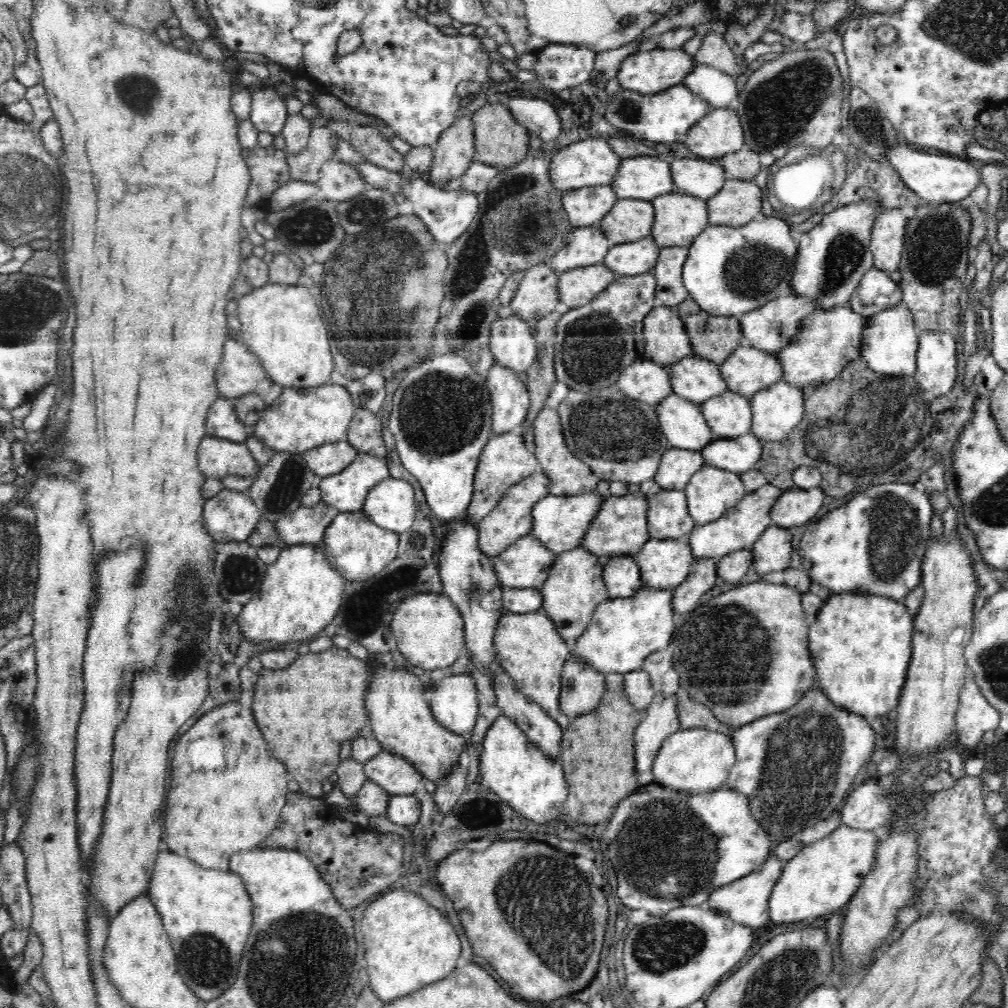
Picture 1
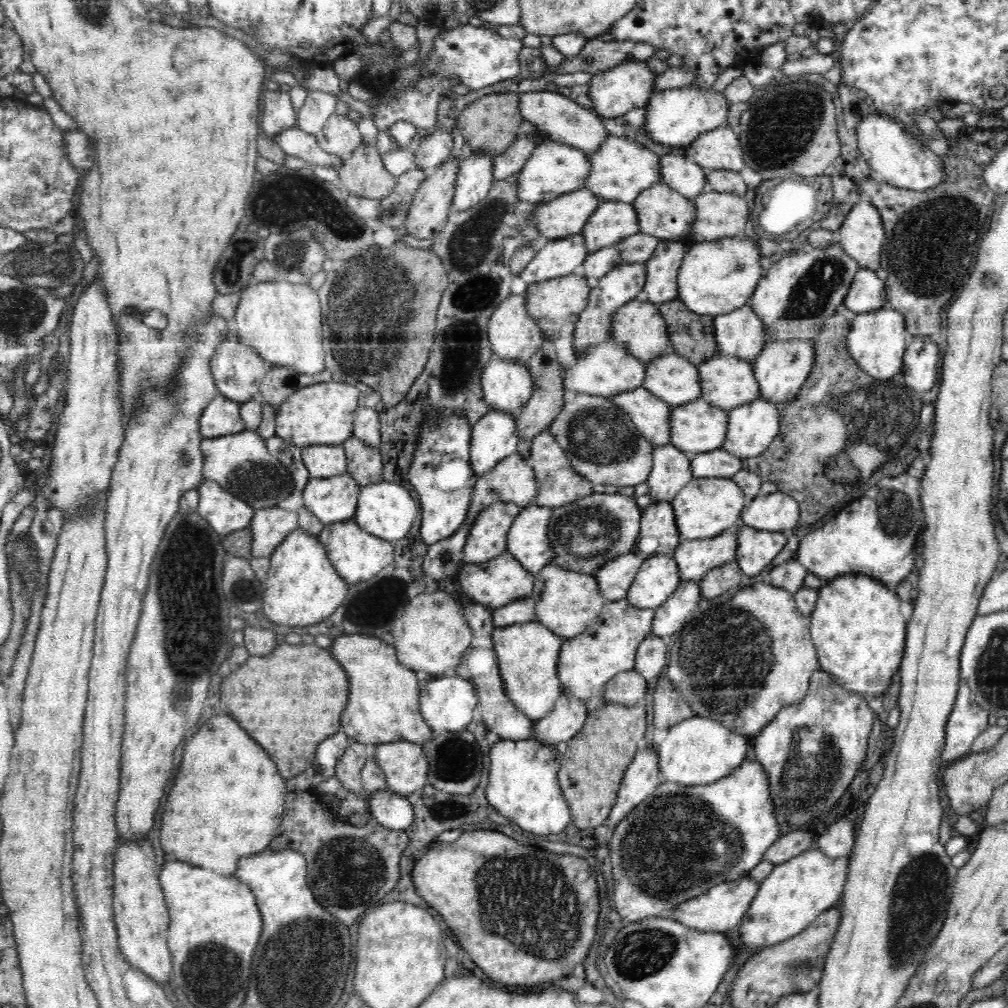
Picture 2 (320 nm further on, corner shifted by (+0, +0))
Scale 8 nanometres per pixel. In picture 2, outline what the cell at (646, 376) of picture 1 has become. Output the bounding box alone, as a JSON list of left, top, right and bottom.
[563,341,648,398]

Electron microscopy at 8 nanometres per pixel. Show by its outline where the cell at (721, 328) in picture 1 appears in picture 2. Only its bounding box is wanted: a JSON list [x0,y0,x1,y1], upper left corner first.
[658,298,718,366]

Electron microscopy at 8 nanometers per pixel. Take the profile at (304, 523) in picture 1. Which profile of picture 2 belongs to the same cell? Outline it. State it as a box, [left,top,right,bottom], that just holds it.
[248,507,299,557]

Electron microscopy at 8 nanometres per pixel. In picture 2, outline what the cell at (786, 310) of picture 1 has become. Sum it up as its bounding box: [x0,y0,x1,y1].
[713,304,768,362]

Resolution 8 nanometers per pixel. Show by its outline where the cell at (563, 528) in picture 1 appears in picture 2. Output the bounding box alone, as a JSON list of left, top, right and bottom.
[507,503,553,574]

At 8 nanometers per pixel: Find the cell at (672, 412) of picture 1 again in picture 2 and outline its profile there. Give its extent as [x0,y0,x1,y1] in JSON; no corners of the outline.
[609,387,671,446]

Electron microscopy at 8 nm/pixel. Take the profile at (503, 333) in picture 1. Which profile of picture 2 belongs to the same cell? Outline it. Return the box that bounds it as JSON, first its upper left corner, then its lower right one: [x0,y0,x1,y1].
[481,357,534,420]

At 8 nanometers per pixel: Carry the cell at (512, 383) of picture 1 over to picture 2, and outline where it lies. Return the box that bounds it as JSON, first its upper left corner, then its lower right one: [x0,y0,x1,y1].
[469,408,519,479]

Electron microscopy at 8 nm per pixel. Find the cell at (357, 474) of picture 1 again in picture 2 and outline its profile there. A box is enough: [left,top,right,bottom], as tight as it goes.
[301,472,361,525]

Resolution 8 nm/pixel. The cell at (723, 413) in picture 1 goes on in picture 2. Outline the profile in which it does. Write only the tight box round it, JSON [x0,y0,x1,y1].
[669,399,728,455]

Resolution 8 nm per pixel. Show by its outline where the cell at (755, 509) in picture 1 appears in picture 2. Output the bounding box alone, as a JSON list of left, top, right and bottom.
[672,520,744,582]

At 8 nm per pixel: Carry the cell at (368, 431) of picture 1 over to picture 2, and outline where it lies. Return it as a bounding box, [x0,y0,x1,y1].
[342,436,383,484]

